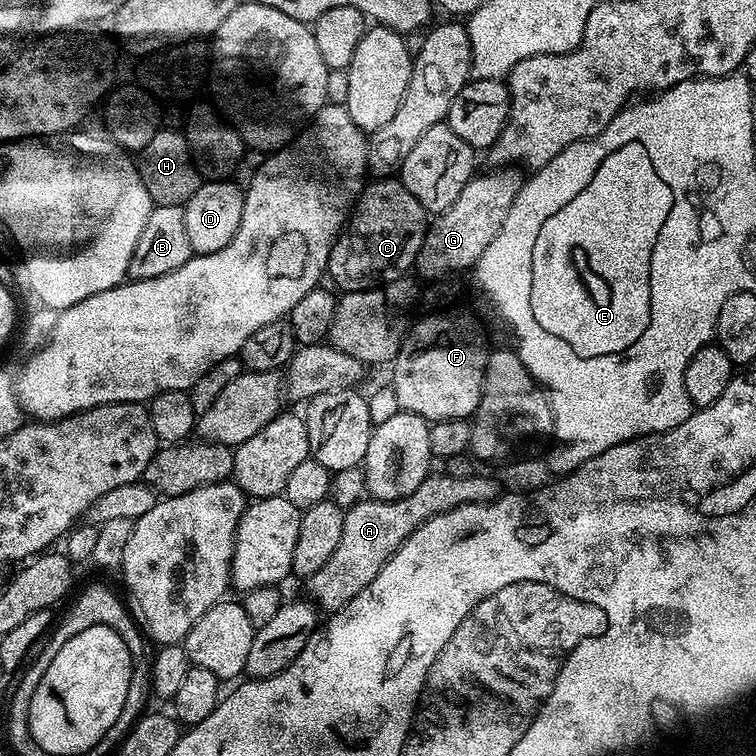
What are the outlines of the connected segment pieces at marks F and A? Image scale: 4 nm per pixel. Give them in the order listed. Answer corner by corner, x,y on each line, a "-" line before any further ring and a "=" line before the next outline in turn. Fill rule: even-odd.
456,310
447,314
428,314
423,318
425,320
411,325
390,365
390,385
397,395
399,407
429,422
472,418
482,398
490,353
484,332
474,317
459,316
=
430,474
414,490
414,494
406,494
406,498
397,500
373,500
361,498
348,507
342,522
342,542
338,542
338,550
330,554
329,560
313,576
307,577
307,595
317,609
331,614
344,608
374,578
378,578
378,570
386,566
389,558
430,518
467,504
491,504
501,495
502,485
495,475
481,476
475,474
468,478
454,478
445,474

